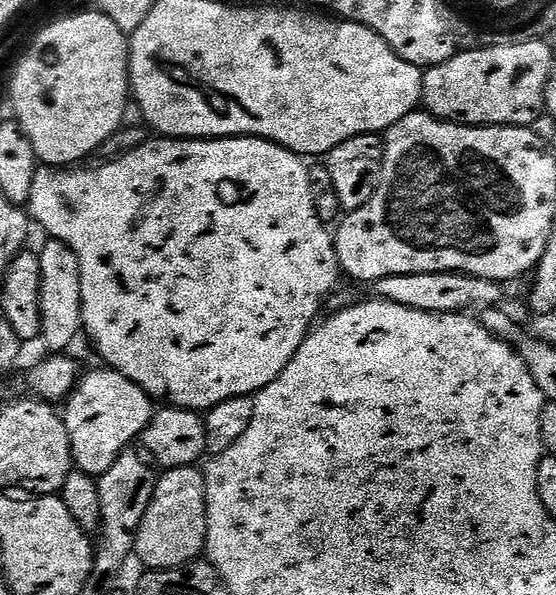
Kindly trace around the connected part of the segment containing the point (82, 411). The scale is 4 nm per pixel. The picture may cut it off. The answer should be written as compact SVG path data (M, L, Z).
M100 366L94 372L89 372L80 377L75 391L68 397L63 408L63 419L67 426L67 434L71 442L73 451L73 463L82 472L86 472L91 477L99 477L119 458L119 454L130 447L129 444L138 439L141 433L149 425L149 419L153 417L155 411L154 401L140 388L131 378L127 378L121 372L117 372L108 366Z

